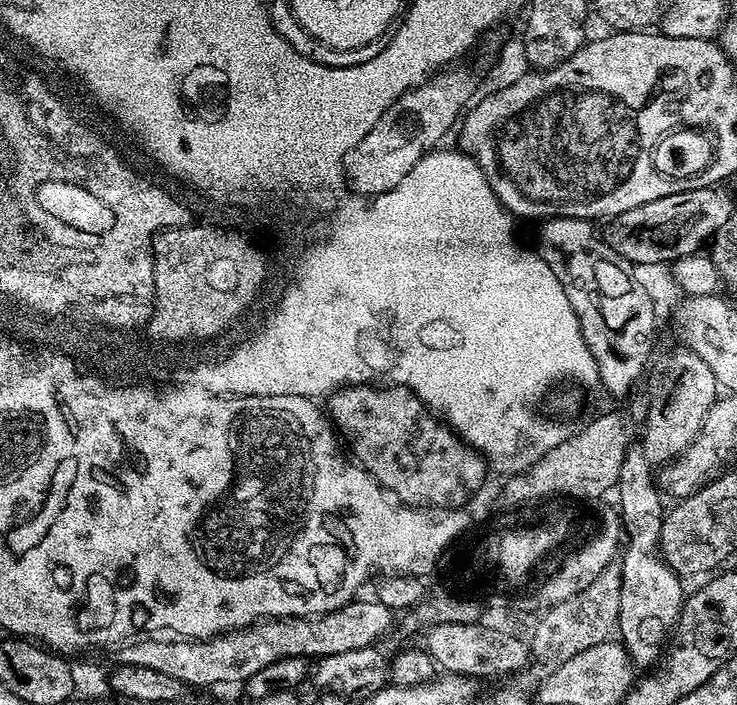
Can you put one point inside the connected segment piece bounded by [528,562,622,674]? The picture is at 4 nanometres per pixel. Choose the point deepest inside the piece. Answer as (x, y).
(589, 617)

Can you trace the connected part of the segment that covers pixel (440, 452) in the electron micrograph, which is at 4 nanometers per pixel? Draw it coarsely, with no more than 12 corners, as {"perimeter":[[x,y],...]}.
{"perimeter":[[350,384],[327,415],[406,504],[464,508],[490,468],[406,386]]}

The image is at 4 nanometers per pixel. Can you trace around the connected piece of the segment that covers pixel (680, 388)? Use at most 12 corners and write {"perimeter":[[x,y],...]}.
{"perimeter":[[686,346],[668,395],[642,423],[646,458],[671,464],[718,399],[710,366]]}

